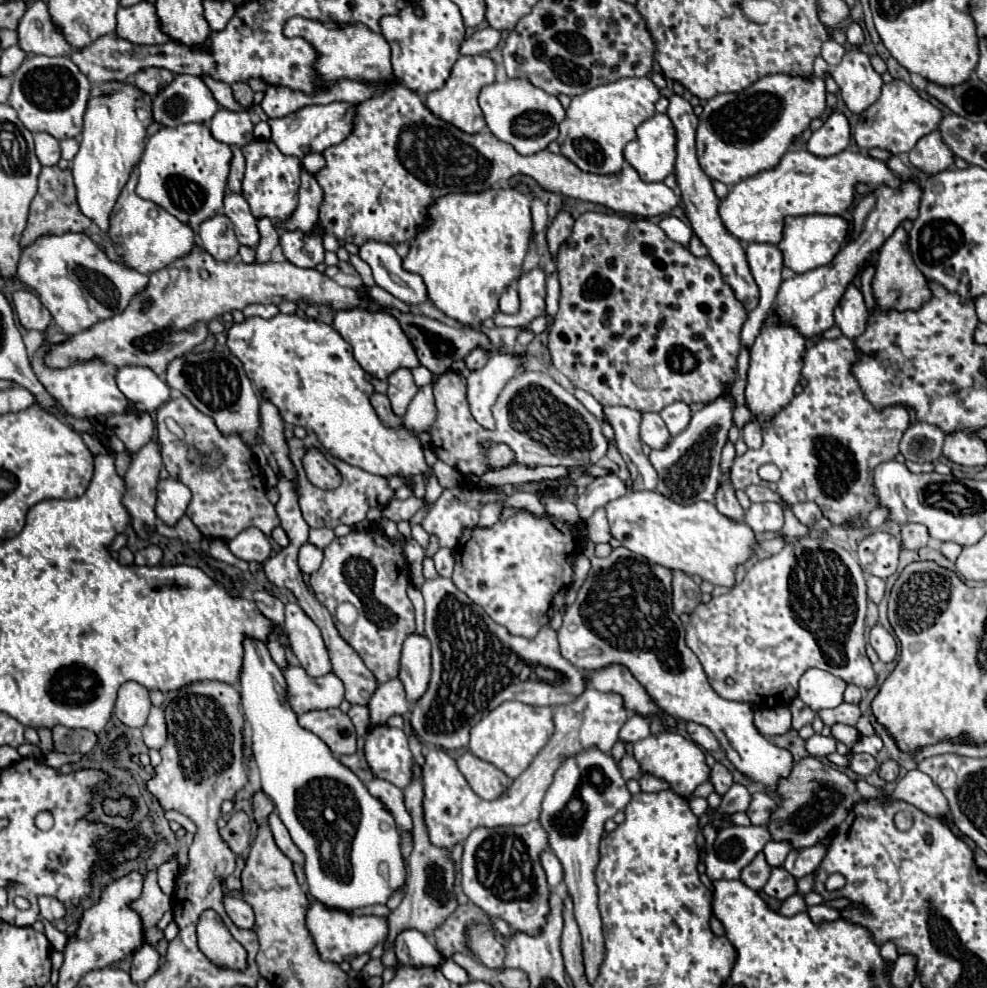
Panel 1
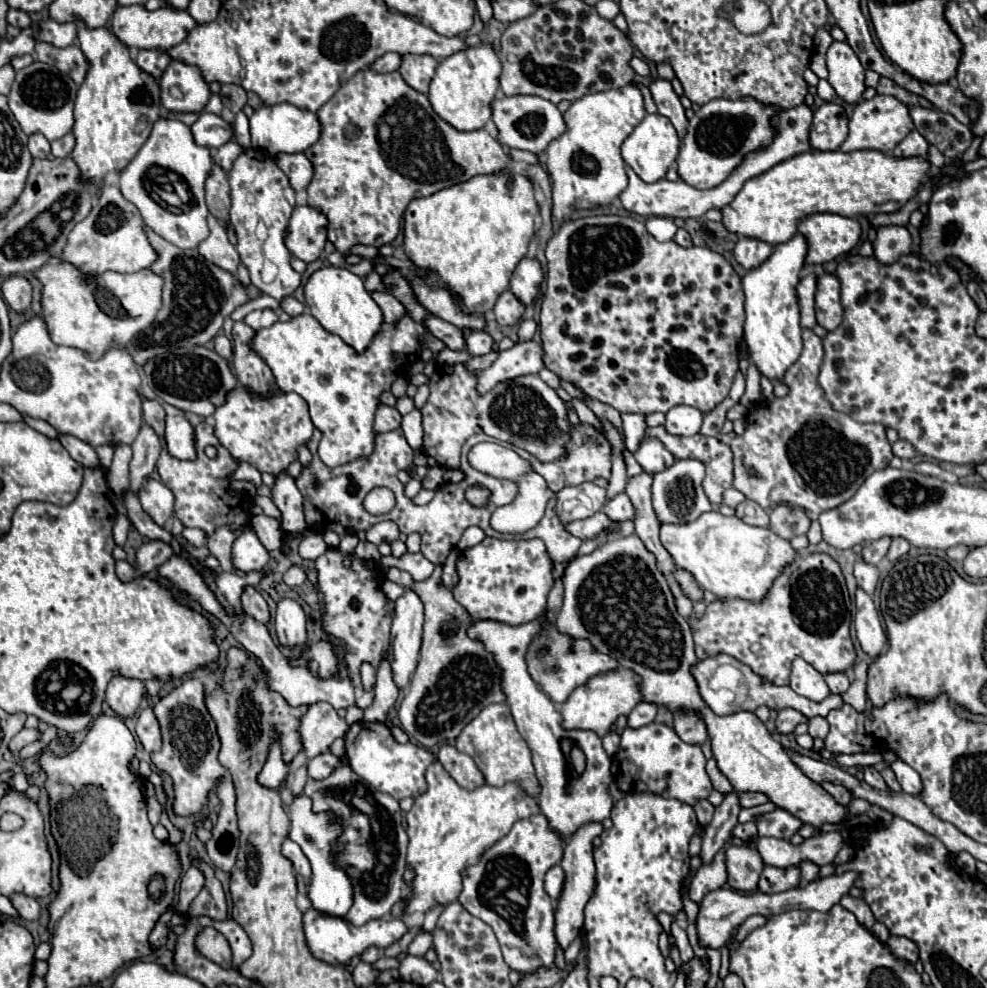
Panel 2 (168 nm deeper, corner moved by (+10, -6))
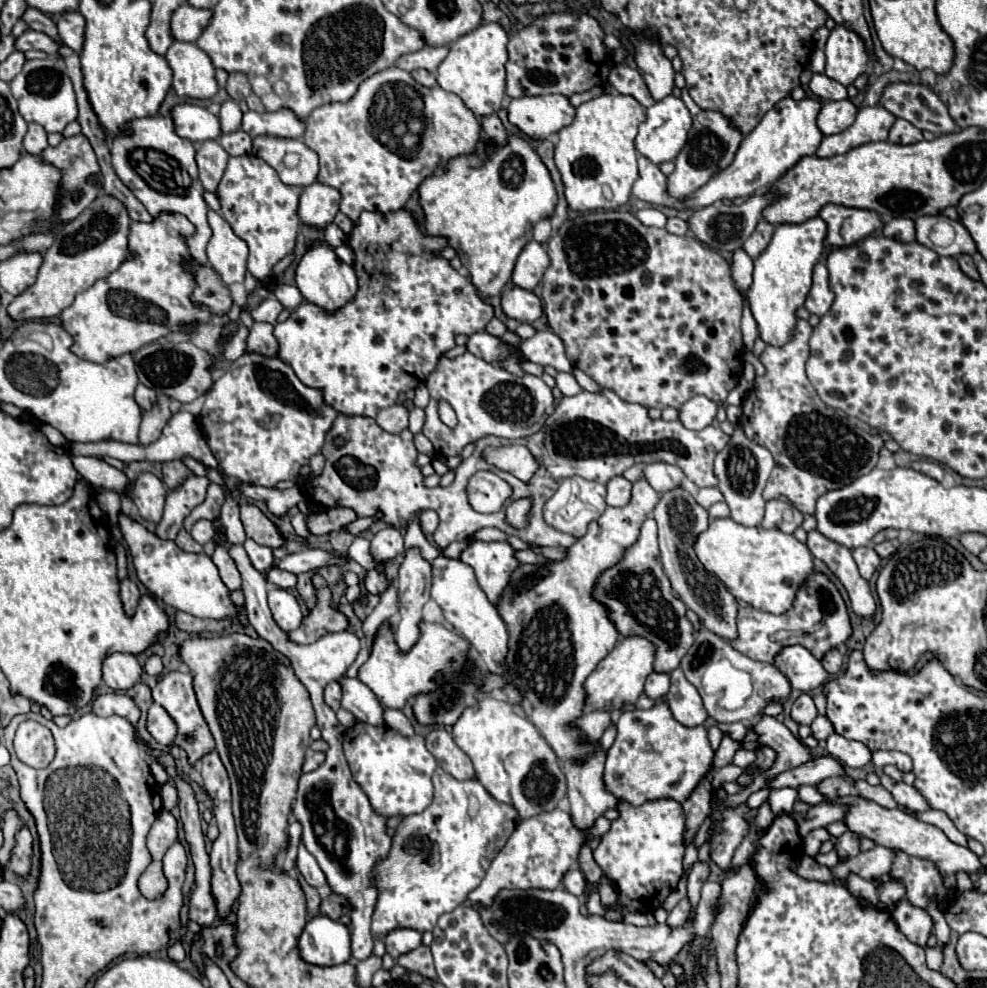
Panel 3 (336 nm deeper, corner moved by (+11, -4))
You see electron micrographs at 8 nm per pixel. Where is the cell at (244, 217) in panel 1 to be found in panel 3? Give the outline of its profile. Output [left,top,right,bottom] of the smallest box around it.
[196,139,230,191]

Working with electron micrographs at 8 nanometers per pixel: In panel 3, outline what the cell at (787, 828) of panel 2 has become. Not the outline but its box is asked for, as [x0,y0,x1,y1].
[792,803,846,837]

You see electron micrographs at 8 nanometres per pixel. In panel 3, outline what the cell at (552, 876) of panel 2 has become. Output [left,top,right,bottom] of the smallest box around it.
[562,865,588,895]

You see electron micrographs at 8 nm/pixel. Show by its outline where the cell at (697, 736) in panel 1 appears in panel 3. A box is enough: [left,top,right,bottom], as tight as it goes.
[666,669,708,727]

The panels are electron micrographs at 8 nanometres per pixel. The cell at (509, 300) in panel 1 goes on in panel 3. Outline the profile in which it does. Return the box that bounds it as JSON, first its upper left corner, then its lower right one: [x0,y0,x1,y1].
[502,287,542,323]

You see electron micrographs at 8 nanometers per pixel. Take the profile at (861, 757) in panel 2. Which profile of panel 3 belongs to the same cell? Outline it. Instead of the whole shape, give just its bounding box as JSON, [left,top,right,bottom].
[826,733,872,767]

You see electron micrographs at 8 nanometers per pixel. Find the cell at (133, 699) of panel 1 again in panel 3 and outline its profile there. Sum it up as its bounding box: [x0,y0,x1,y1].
[102,653,142,691]

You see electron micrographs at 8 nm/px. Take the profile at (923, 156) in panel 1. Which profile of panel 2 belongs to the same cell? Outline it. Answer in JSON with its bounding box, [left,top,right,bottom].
[893,131,929,159]

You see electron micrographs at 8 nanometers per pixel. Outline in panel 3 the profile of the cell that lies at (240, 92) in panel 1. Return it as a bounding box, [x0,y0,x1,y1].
[226,71,252,101]

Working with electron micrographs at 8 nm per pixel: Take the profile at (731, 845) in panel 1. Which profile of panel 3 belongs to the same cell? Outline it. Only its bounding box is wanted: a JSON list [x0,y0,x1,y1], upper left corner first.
[666,897,690,927]

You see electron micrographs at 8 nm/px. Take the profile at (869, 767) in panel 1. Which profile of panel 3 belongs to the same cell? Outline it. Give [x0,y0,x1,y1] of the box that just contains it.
[880,775,930,811]

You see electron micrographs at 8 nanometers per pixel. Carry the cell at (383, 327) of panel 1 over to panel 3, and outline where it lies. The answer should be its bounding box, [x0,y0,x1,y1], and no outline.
[296,241,358,311]

